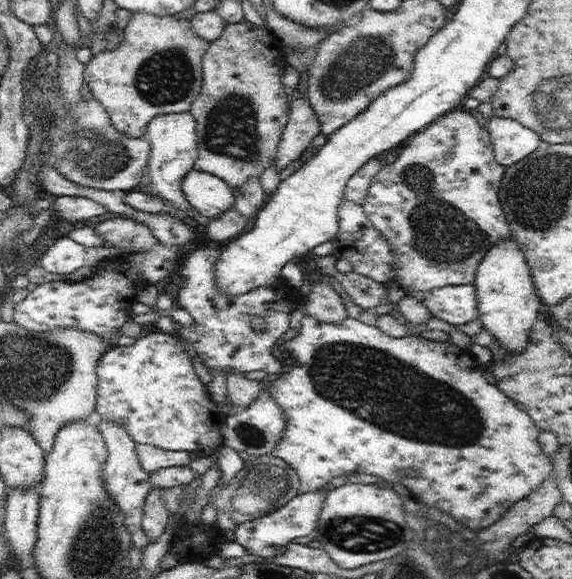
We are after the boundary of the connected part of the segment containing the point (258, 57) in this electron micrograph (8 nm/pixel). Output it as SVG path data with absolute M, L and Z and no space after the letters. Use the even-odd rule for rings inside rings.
M244 20L226 25L222 34L209 43L202 59L202 90L190 110L196 121L199 152L195 168L218 176L232 189L253 176L261 176L277 161L278 145L290 111L286 92L282 88L283 74L288 65L285 50L281 40L267 27L258 27Z

